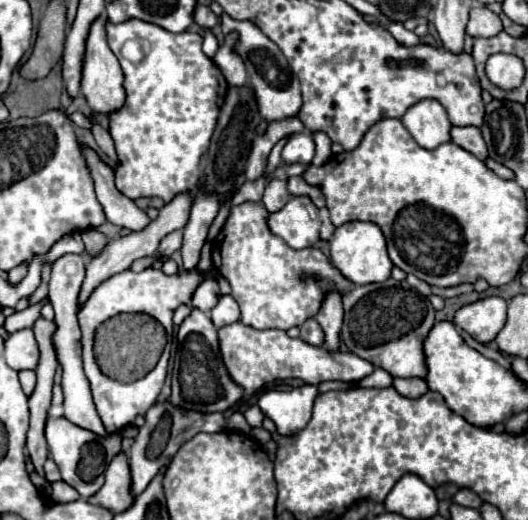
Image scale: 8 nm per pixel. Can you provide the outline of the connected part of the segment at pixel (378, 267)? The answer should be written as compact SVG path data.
M348 221L336 227L330 239L330 259L354 285L386 281L394 267L392 259L388 257L388 247L382 229L370 221Z

